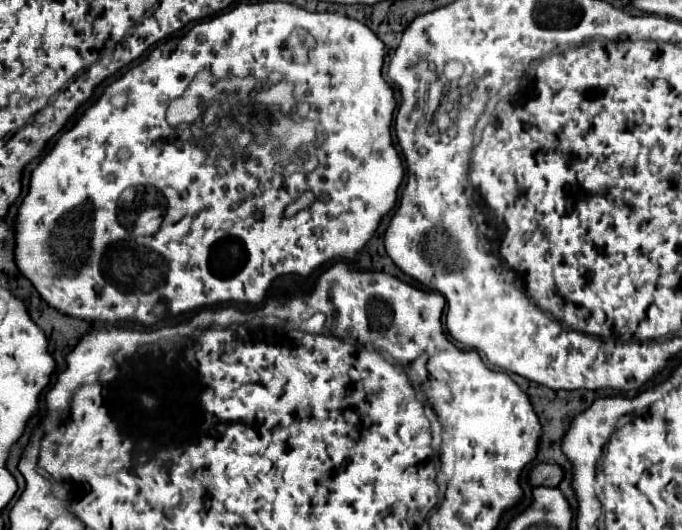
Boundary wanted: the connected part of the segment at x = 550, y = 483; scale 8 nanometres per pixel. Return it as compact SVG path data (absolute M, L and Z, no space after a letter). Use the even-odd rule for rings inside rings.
M541 463L541 465L537 465L537 467L531 471L529 483L531 483L533 487L539 487L539 485L545 485L545 487L557 487L557 485L563 481L563 475L565 475L563 467Z

